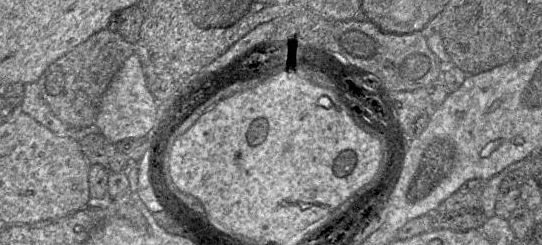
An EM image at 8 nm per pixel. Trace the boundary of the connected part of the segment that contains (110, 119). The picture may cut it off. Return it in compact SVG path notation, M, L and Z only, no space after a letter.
M134 52L124 61L103 94L94 125L112 144L141 138L156 126L158 109L158 102L146 86L140 59Z

